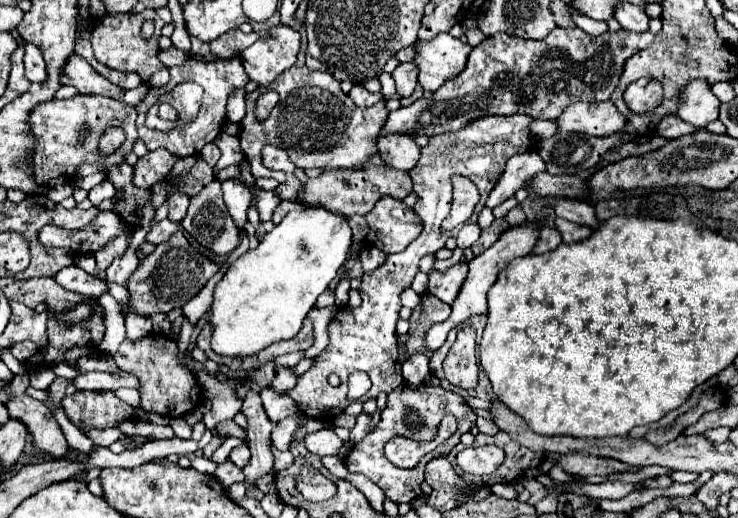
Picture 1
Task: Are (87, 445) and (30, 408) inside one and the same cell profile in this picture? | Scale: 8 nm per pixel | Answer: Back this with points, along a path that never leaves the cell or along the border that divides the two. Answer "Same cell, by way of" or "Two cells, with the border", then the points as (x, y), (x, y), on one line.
Two cells, with the border (52, 408), (53, 416), (59, 423), (59, 426), (61, 426), (70, 448)

